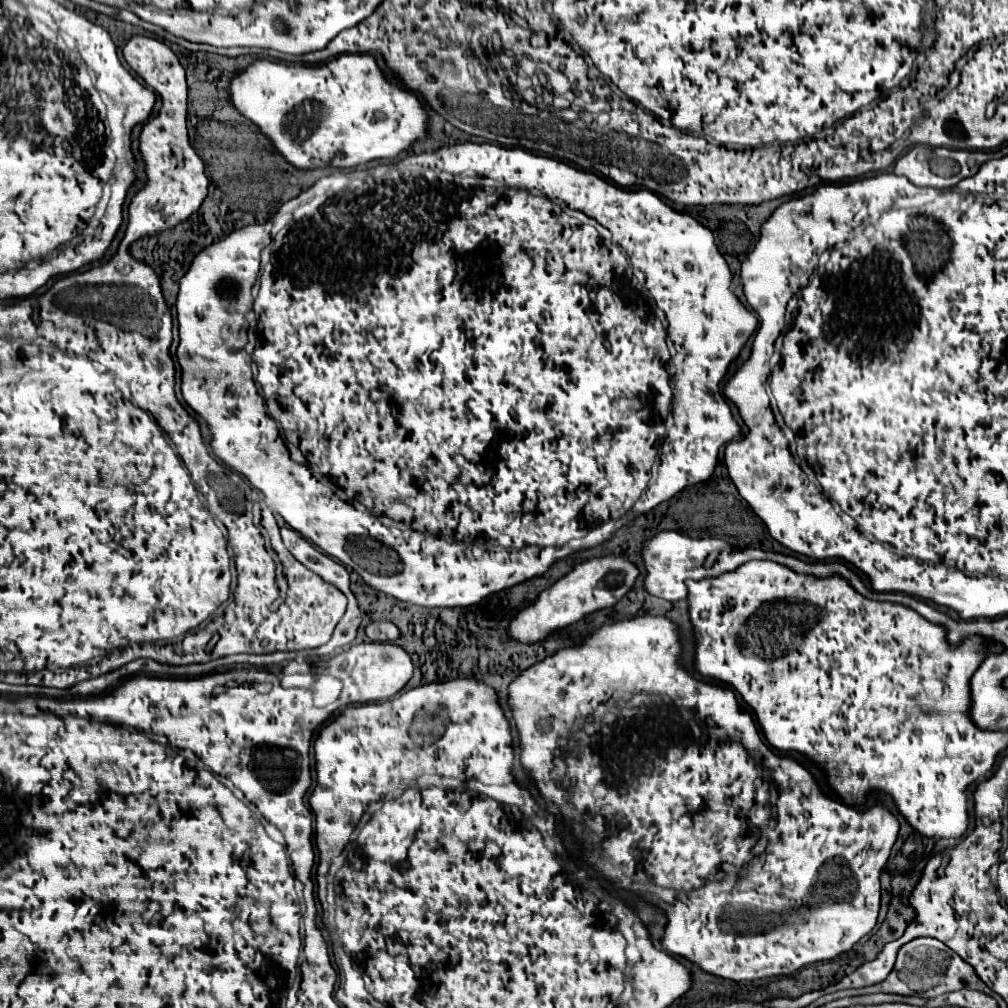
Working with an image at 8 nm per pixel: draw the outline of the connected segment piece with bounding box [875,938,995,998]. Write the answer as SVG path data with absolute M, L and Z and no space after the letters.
M915 938L915 940L907 942L899 950L897 964L891 970L891 974L881 984L875 986L877 992L901 994L901 996L917 994L921 998L935 998L935 996L963 990L963 988L979 990L979 992L985 992L989 996L995 994L983 980L979 980L973 966L969 966L961 956L957 956L953 950L949 950L943 942L939 942L935 938Z

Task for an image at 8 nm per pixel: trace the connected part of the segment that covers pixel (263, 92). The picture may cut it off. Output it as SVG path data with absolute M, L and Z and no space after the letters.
M343 54L339 58L329 60L323 66L315 66L315 68L309 68L309 66L289 66L289 64L279 64L279 62L271 62L271 60L255 60L249 68L241 70L233 78L233 82L231 82L231 102L233 102L233 106L243 116L247 116L251 122L255 122L265 136L271 138L273 146L287 158L287 162L291 162L295 168L301 168L301 170L307 170L307 168L325 168L325 166L355 168L361 162L381 160L381 158L395 158L401 150L409 148L413 140L425 138L425 130L427 130L427 112L423 110L423 106L417 100L417 96L411 94L411 92L407 92L407 90L403 90L403 88L399 88L397 84L389 84L385 80L385 76L381 74L375 58L369 56L369 54Z

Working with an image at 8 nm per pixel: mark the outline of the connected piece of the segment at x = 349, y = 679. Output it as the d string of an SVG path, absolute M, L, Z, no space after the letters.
M363 642L329 660L329 674L345 676L345 706L393 698L413 676L411 654L393 642Z

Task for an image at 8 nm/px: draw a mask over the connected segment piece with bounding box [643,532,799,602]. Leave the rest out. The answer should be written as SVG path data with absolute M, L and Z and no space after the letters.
M659 532L651 540L647 540L645 548L643 548L643 558L645 558L645 570L647 570L647 576L645 576L647 592L653 596L659 596L663 600L669 600L669 602L687 598L687 588L685 588L687 578L701 580L707 576L719 576L723 572L735 570L737 566L741 566L743 562L749 562L749 560L771 560L771 562L779 562L779 564L785 564L791 568L797 568L797 564L799 564L797 556L765 552L759 548L733 548L731 544L727 544L719 538L693 540L693 538L677 534L677 532Z

